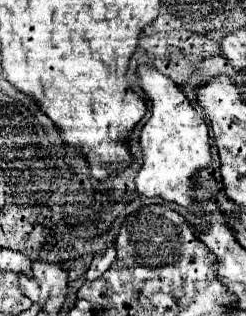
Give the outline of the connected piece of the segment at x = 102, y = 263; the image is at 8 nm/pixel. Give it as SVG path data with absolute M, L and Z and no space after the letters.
M109 245L107 251L105 251L105 255L97 255L91 261L91 267L85 273L85 281L91 281L91 279L95 281L99 275L103 275L111 267L113 261L115 261L115 249L113 249L113 245Z

